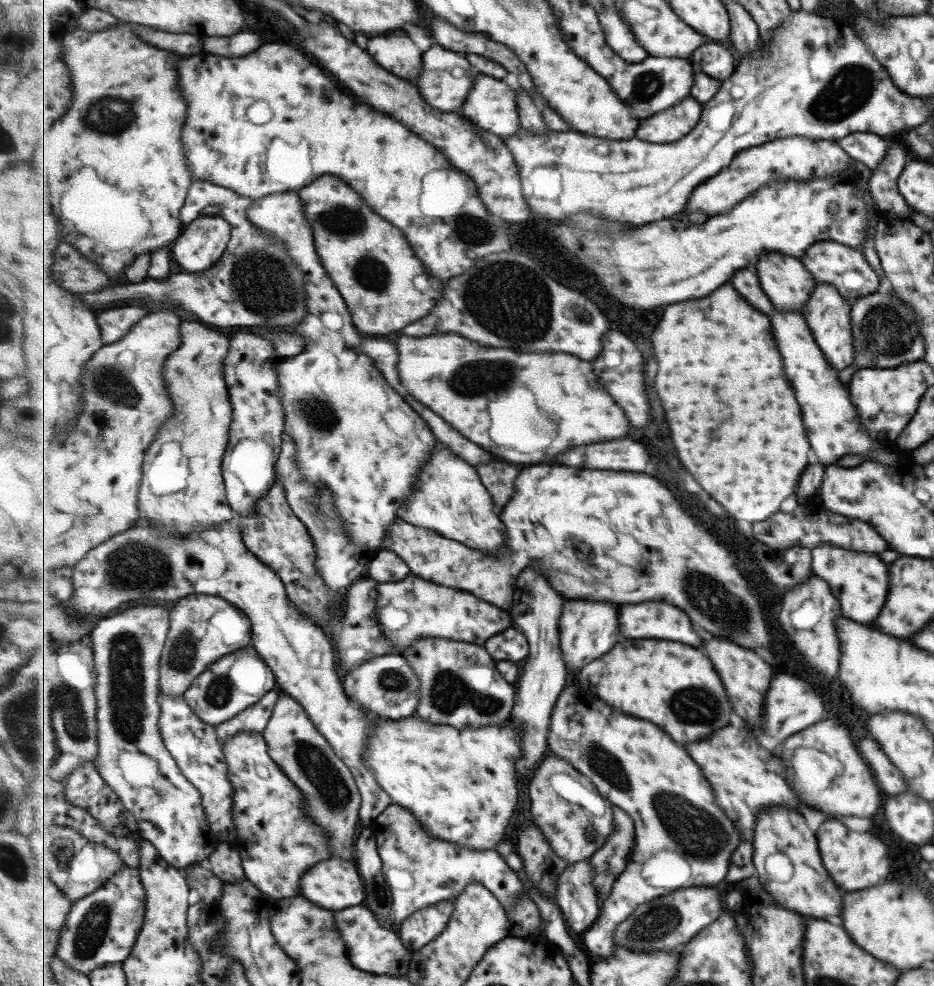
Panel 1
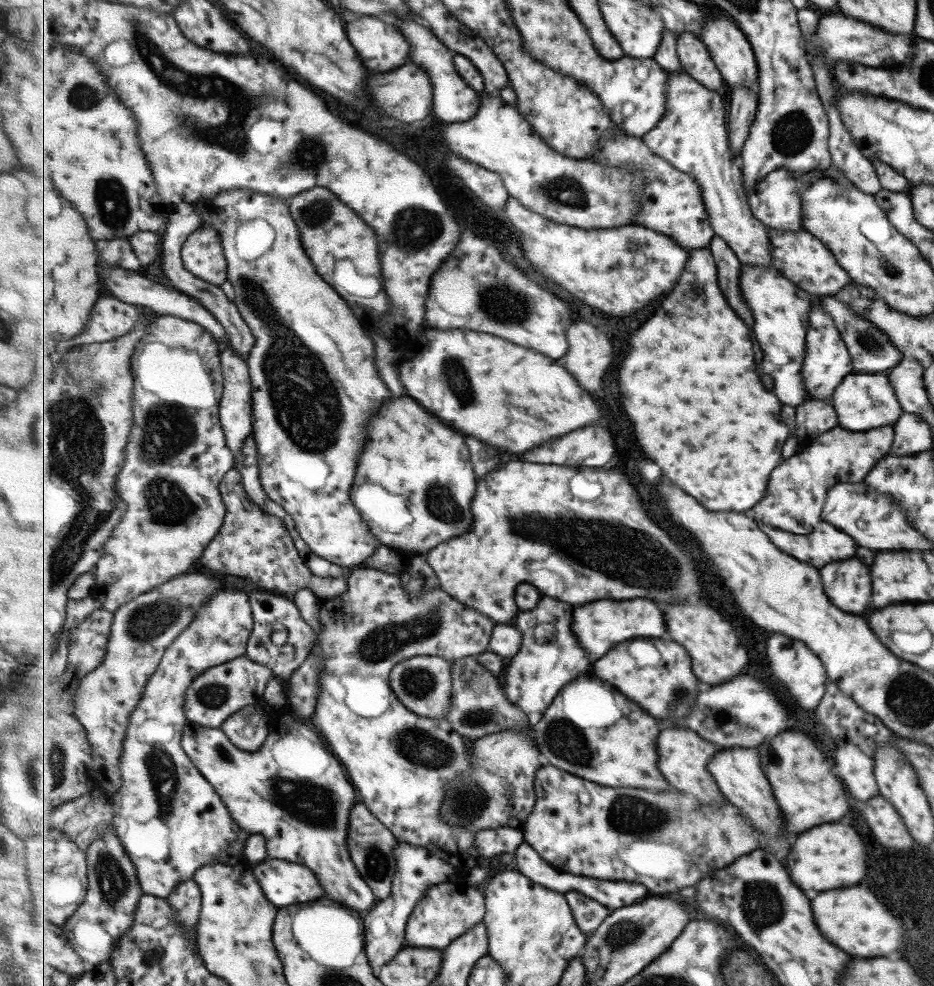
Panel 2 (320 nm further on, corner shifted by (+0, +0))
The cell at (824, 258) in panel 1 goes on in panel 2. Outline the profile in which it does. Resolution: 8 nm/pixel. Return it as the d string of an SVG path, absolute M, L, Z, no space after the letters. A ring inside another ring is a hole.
M768 227L768 231L773 244L772 266L779 268L783 275L805 292L829 297L851 283L847 271L836 263L836 259L820 239L803 230L784 231Z

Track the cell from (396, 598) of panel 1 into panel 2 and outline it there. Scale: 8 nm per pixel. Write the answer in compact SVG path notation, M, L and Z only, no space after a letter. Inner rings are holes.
M360 566L349 570L347 579L349 590L345 594L321 598L319 602L318 617L322 631L317 634L311 653L322 658L322 665L312 724L319 728L329 746L333 746L356 786L359 801L365 803L398 840L423 846L462 872L481 867L486 857L474 845L477 832L449 825L440 817L448 786L472 767L472 755L463 735L452 728L447 718L424 717L409 710L392 689L390 677L396 664L413 657L440 656L455 662L483 654L489 650L497 624L479 610L459 602L442 588L425 595L409 593L404 588L401 571L393 573Z

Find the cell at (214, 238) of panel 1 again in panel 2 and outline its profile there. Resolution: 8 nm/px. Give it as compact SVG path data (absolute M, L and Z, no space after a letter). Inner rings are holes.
M202 225L197 229L182 250L184 265L197 278L221 286L228 280L228 259L220 234L210 226Z

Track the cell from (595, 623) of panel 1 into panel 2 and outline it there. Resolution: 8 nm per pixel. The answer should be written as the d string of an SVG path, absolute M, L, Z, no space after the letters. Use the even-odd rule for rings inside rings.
M543 596L533 610L522 610L515 618L514 624L523 633L523 642L519 652L513 658L507 658L507 666L502 678L504 678L504 689L508 699L523 710L525 714L531 714L531 712L544 714L547 712L549 706L564 689L564 686L568 685L572 680L585 675L583 672L587 672L587 668L593 662L592 655L579 644L578 638L575 638L575 630L571 630L575 609L576 606Z

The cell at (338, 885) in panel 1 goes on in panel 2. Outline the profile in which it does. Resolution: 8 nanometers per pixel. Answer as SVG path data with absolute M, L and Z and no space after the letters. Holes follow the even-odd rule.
M267 858L251 865L267 898L275 906L301 905L325 896L325 889L313 870L297 862Z

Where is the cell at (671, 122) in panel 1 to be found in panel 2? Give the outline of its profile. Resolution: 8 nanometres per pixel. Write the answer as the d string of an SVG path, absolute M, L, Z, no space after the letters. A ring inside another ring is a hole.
M681 71L668 73L668 100L667 113L652 132L642 137L644 143L677 170L694 176L701 185L713 230L735 251L743 265L773 267L768 227L752 211L740 159L730 149L723 96Z

